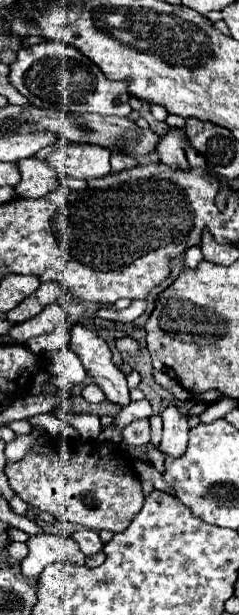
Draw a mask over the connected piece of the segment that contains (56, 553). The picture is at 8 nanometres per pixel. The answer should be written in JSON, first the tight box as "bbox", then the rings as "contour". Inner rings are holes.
{"bbox":[21,534,85,578],"contour":[[[35,534],[35,536],[29,536],[27,546],[29,546],[29,554],[21,560],[21,574],[25,578],[37,578],[41,574],[41,570],[47,564],[53,564],[53,562],[71,562],[75,566],[85,564],[85,554],[79,550],[79,544],[71,538],[67,538],[67,536],[61,536],[61,534]]]}

